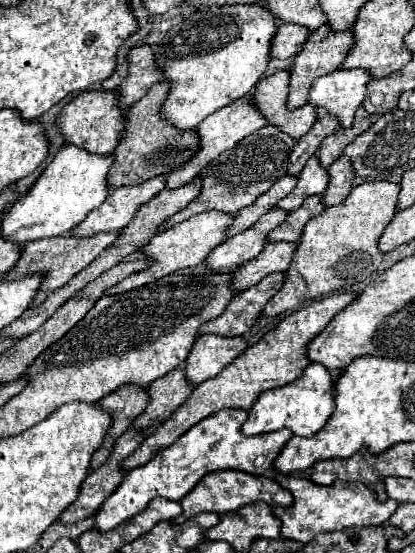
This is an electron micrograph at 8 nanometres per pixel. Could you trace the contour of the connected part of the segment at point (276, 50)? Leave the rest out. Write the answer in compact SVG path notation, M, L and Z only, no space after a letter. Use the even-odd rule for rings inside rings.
M279 24L275 38L271 40L271 54L269 58L291 58L295 56L303 42L307 40L309 32L305 26L295 26L295 24Z

